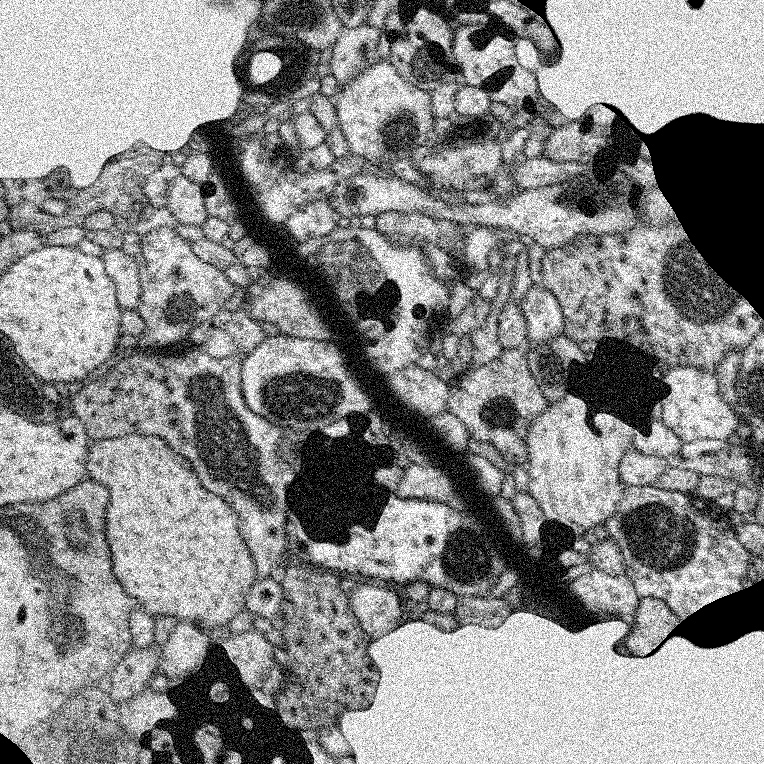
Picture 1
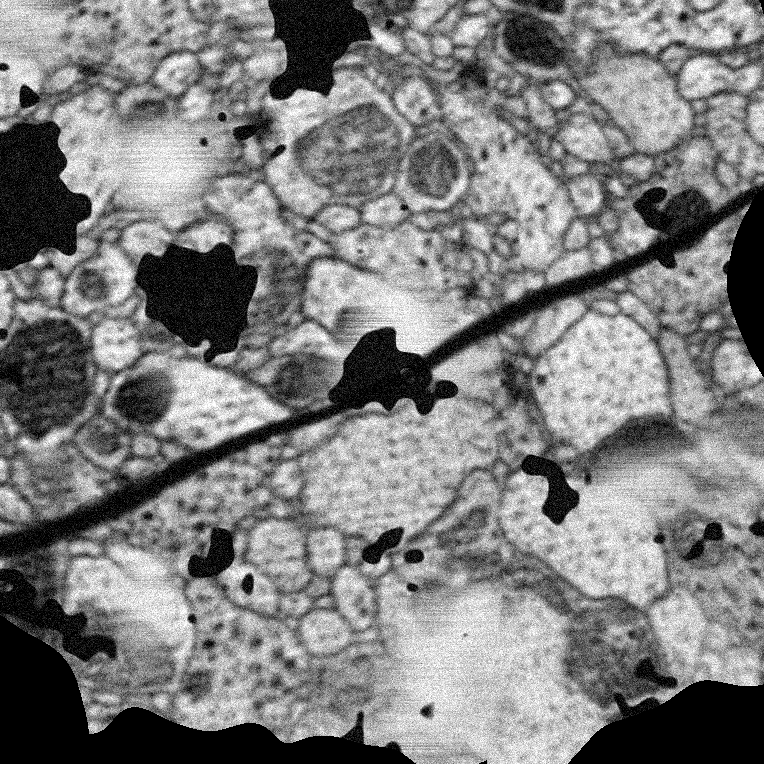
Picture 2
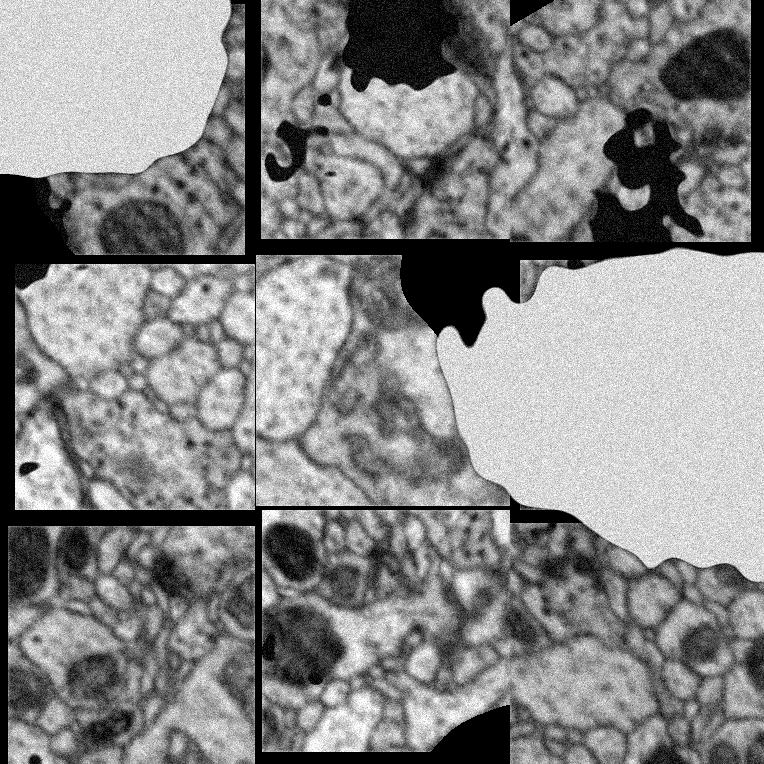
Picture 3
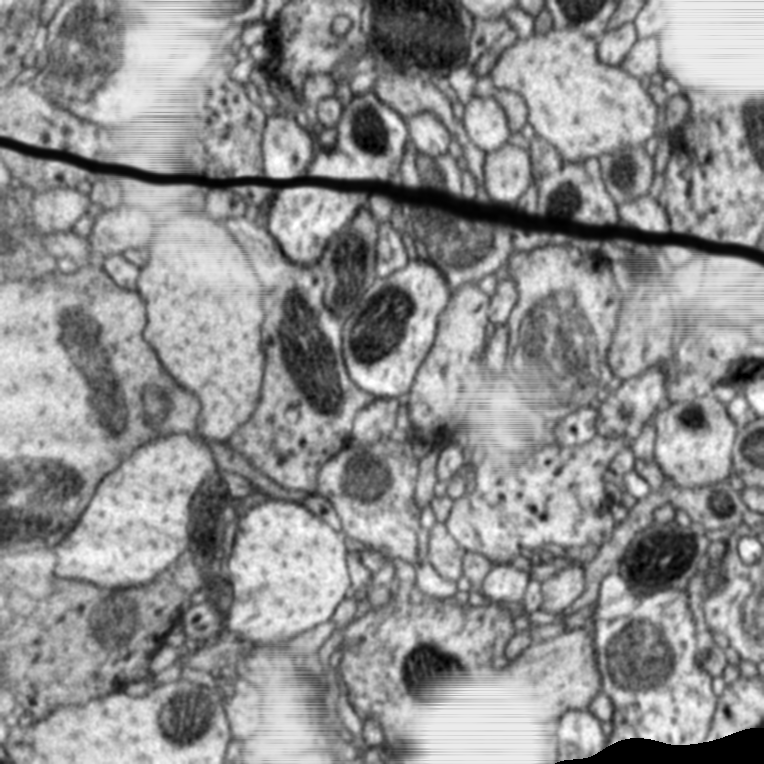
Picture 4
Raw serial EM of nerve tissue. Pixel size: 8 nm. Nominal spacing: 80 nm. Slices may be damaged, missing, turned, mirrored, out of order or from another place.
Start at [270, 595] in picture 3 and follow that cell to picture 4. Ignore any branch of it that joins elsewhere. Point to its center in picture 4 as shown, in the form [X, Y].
[425, 131]

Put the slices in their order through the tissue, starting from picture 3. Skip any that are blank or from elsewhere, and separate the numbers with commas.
3, 2, 1, 4

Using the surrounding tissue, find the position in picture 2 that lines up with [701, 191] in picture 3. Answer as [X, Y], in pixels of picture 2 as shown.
[570, 202]

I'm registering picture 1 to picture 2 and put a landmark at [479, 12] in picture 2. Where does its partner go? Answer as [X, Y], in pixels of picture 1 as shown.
[308, 105]

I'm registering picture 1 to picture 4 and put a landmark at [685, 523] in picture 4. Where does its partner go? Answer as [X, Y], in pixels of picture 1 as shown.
[321, 75]

